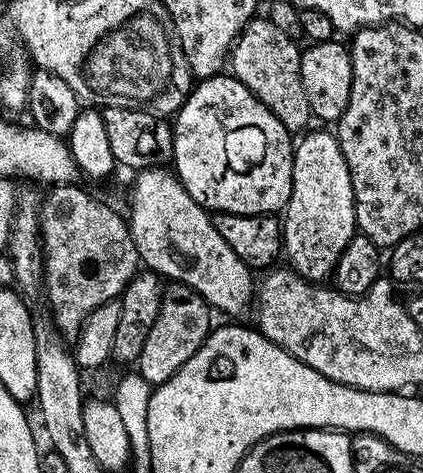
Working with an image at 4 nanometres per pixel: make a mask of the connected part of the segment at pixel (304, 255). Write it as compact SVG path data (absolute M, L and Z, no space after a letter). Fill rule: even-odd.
M328 128L320 129L324 130L309 129L303 135L305 138L295 143L290 200L282 211L283 257L288 257L287 265L301 278L313 284L327 283L335 275L346 244L358 233L354 188L346 156L342 156L335 133Z

